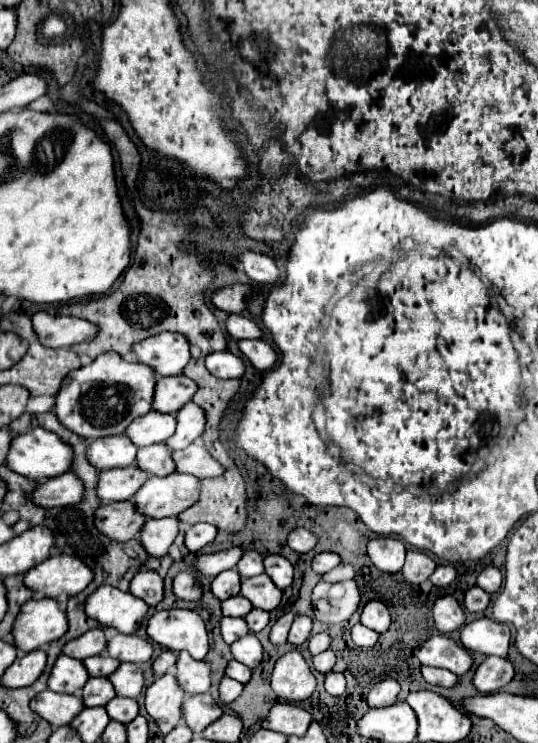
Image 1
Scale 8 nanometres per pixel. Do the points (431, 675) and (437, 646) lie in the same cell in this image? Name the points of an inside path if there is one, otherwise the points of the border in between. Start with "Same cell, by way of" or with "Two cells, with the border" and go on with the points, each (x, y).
Two cells, with the border (423, 665), (434, 668), (443, 668), (444, 670), (449, 670), (450, 672), (456, 674), (456, 676), (460, 677)

